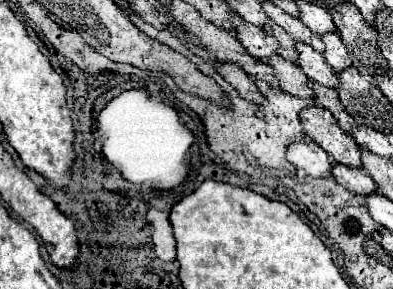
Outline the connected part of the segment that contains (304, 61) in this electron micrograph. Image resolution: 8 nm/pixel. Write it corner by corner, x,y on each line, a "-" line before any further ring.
296,42
296,52
298,52
298,64
302,68
302,72
306,72
306,76
310,76
310,80
320,82
324,86
330,88
338,88
338,76
334,72
334,68
330,68
330,64
326,64
326,58
316,52
314,48

